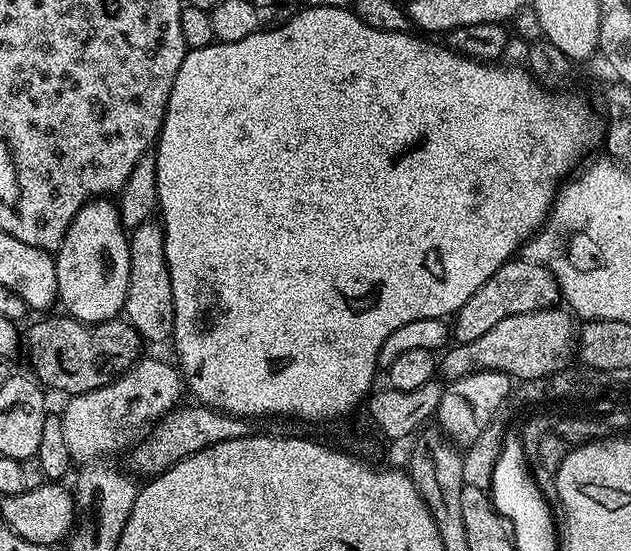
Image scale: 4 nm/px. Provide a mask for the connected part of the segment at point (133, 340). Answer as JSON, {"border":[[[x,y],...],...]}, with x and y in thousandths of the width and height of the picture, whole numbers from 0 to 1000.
{"border":[[[94,572],[57,583],[41,597],[41,633],[51,653],[49,675],[65,701],[97,706],[101,717],[141,713],[173,699],[225,646],[225,615],[200,579],[138,590],[122,575]]]}

